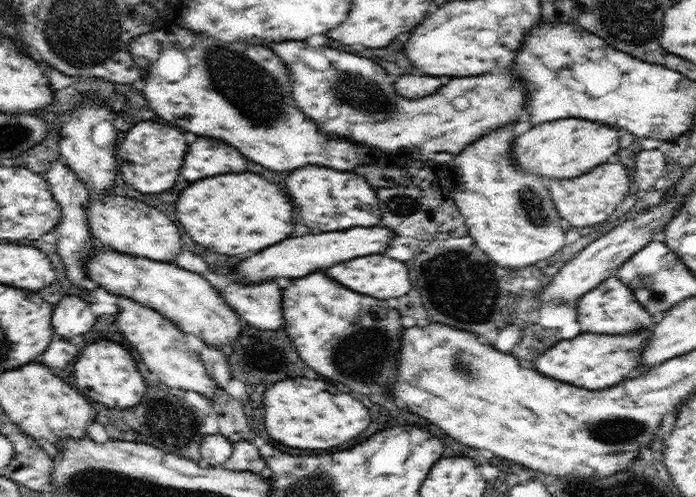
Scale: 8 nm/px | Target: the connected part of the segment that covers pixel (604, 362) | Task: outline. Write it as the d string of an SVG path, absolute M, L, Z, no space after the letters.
M652 327L619 335L581 332L573 340L561 340L542 353L536 359L534 370L588 390L607 389L642 367L643 348L649 343L650 329Z

